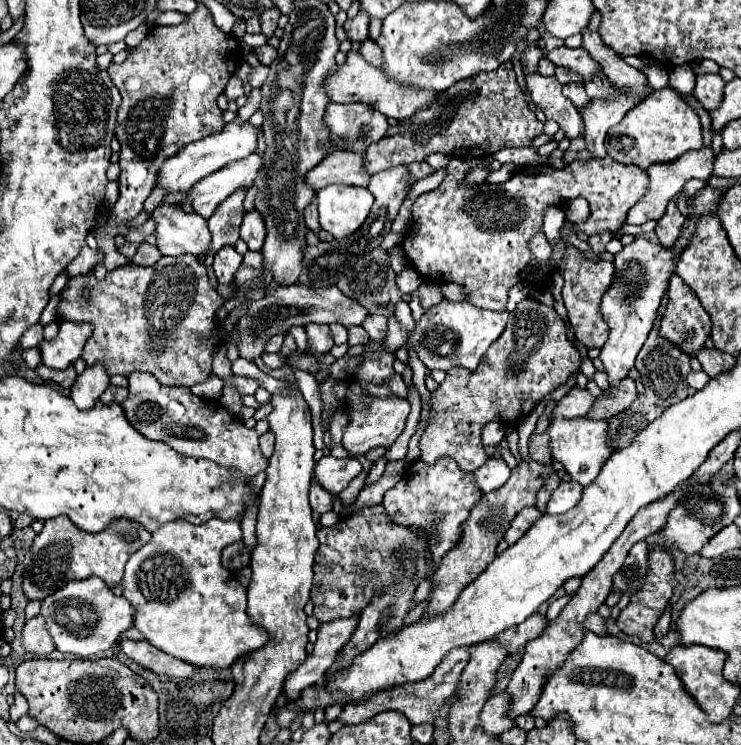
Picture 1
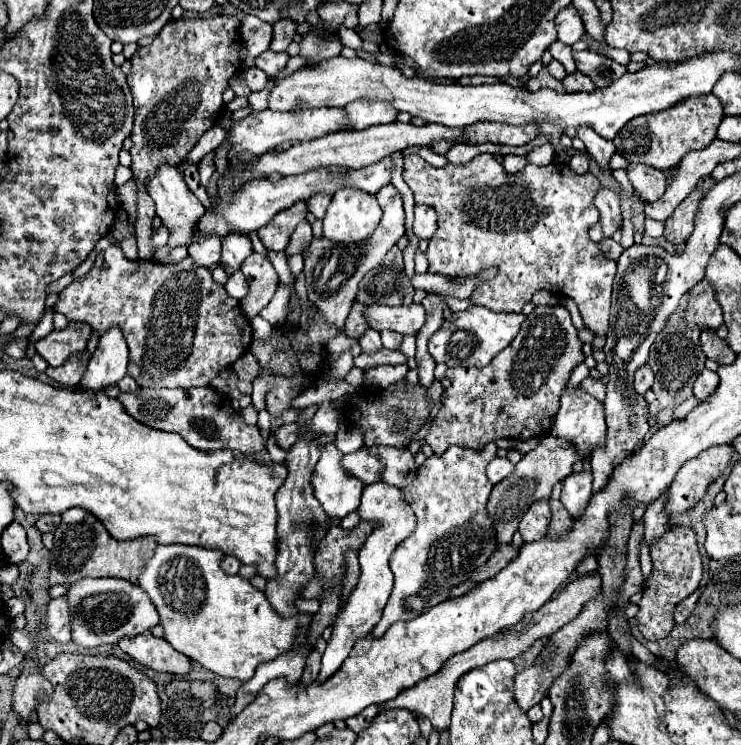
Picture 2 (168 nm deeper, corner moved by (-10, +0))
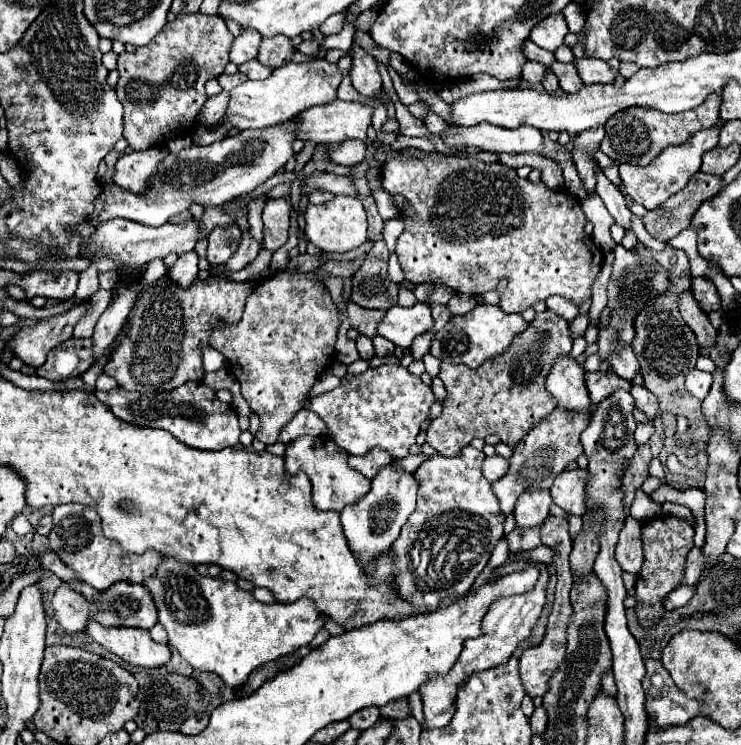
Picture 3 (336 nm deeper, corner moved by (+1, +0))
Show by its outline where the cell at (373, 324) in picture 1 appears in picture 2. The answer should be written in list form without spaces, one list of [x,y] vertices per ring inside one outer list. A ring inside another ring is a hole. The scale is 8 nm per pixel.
[[[382,331],[380,335],[382,335],[382,345],[386,349],[398,349],[402,343],[402,335],[396,331]]]

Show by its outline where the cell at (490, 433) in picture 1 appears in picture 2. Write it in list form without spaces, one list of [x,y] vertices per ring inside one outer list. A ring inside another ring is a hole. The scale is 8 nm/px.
[[[494,441],[478,453],[472,453],[472,449],[450,447],[440,457],[428,457],[424,465],[418,467],[412,483],[402,489],[406,503],[416,515],[416,529],[396,547],[390,559],[394,589],[384,607],[382,619],[372,629],[374,639],[380,639],[392,623],[410,621],[418,615],[418,609],[428,611],[436,603],[444,601],[450,587],[460,585],[466,575],[480,567],[480,559],[484,563],[494,553],[496,533],[490,517],[486,515],[486,501],[492,491],[492,483],[486,477],[486,465],[496,457],[496,451],[498,447]],[[432,549],[440,549],[444,553],[444,571],[440,573],[440,579],[436,577],[432,561],[428,563]],[[430,581],[434,581],[432,595],[424,603],[418,603],[422,601],[420,591],[426,589]]]

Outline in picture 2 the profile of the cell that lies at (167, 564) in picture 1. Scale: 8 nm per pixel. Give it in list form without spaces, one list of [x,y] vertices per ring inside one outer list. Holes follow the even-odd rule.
[[[158,545],[144,565],[138,585],[150,595],[164,627],[164,639],[176,651],[216,675],[246,681],[260,663],[288,651],[294,643],[298,623],[310,623],[312,615],[280,619],[262,591],[252,587],[244,577],[222,571],[222,559],[224,553],[220,549]]]

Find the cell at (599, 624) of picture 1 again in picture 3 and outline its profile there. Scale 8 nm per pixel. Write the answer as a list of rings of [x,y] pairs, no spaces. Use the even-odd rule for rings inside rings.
[[[645,659],[645,711],[653,717],[657,729],[667,729],[671,725],[685,725],[693,717],[701,715],[701,703],[685,697],[671,681],[671,675],[661,661]]]

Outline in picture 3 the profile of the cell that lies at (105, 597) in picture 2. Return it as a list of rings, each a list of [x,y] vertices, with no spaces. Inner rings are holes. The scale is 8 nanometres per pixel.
[[[117,583],[113,589],[101,593],[99,601],[93,601],[93,621],[99,621],[105,627],[139,627],[139,629],[151,629],[157,623],[157,607],[151,597],[151,593],[143,585],[133,583]]]

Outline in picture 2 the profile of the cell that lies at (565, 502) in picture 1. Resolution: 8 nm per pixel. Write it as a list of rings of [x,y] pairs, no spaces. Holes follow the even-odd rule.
[[[572,473],[564,479],[560,501],[570,511],[570,515],[580,515],[586,507],[586,501],[592,495],[592,473]]]

